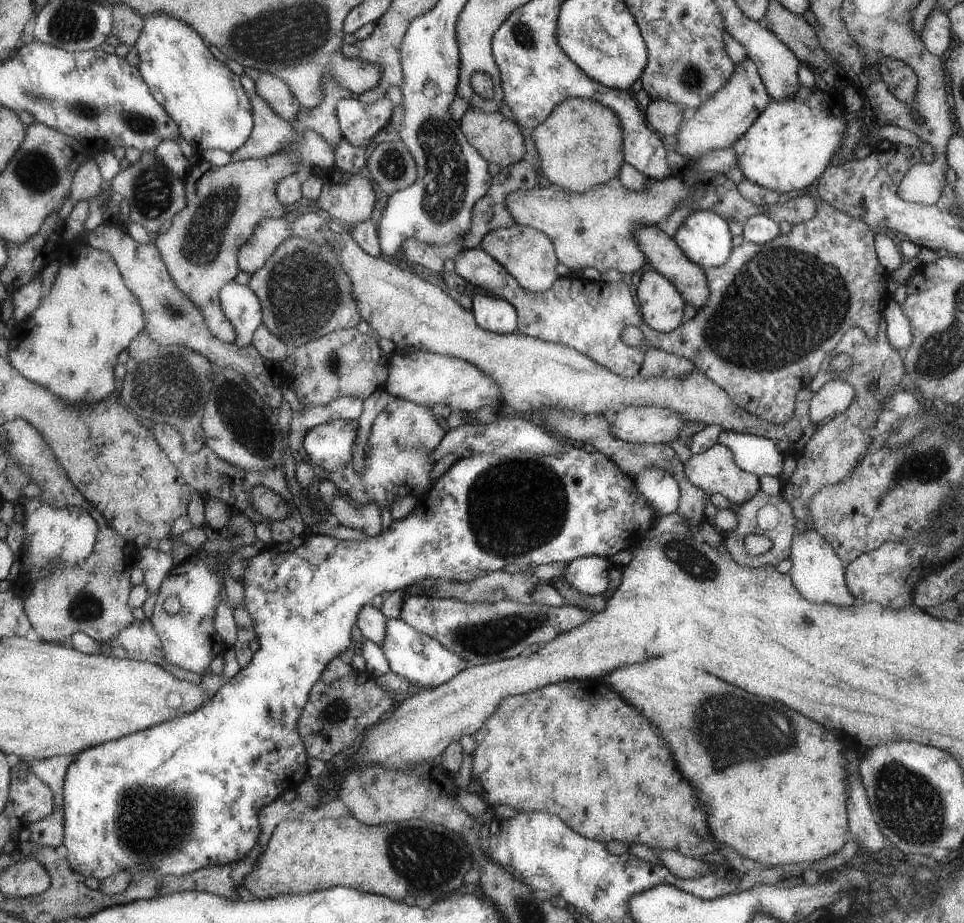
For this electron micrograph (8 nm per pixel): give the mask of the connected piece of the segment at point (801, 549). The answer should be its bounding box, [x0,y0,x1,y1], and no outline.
[789,527,854,607]

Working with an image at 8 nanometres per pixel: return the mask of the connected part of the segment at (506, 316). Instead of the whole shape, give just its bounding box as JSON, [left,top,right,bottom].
[471,295,516,335]

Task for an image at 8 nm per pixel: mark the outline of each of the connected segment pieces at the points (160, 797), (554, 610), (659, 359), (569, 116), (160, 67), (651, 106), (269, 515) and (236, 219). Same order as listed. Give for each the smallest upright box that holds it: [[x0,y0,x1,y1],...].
[[64,446,660,881],[400,595,591,666],[638,347,696,380],[532,98,625,193],[134,14,255,154],[646,99,687,140],[250,486,291,521],[153,149,299,343]]

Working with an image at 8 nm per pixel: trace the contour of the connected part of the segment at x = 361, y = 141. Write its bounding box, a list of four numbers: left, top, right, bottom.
[337,96,392,148]

